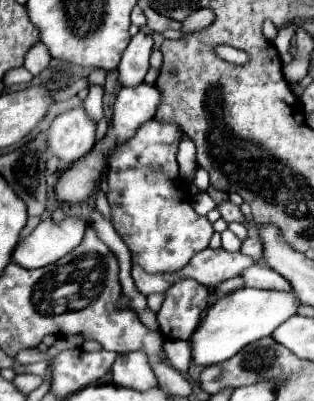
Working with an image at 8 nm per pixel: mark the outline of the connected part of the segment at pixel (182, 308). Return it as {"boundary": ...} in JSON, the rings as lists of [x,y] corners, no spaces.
{"boundary":[[[183,278],[175,282],[163,300],[157,320],[161,334],[169,340],[185,340],[193,334],[199,324],[201,312],[207,308],[209,292],[193,278]]]}

